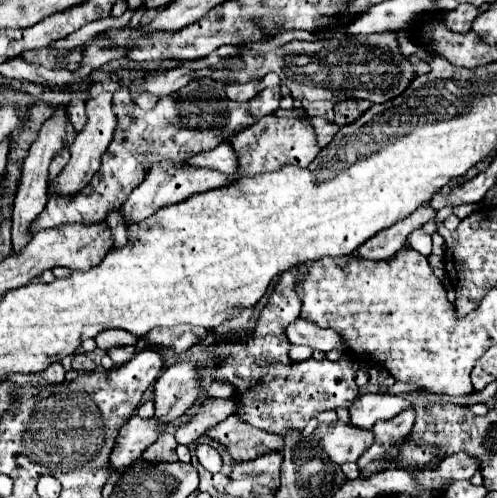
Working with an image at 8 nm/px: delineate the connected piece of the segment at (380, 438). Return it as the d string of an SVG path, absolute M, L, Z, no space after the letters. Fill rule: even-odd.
M414 408L412 410L404 410L404 414L398 414L396 418L376 422L376 426L372 428L374 434L376 434L376 440L362 454L362 458L358 460L358 468L364 468L368 462L378 460L384 452L392 454L392 450L396 450L392 446L398 446L402 442L402 438L406 438L410 434L412 424L414 424Z

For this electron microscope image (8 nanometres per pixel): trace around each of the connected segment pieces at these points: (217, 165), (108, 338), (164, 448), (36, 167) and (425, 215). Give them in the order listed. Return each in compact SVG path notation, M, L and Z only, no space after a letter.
M222 142L220 146L216 146L214 150L206 150L204 154L194 154L192 158L188 158L188 166L218 170L226 176L232 176L238 170L236 154L234 154L234 148L230 146L230 142Z
M108 330L102 332L100 336L96 336L96 344L100 350L110 350L110 348L118 348L118 346L136 346L138 338L134 334L128 332L120 332L120 330Z
M162 434L148 450L144 450L146 462L176 462L176 438L174 434Z
M60 106L54 114L54 118L50 118L44 126L42 126L42 132L38 136L38 140L32 144L30 148L30 154L26 156L24 160L24 166L22 166L22 180L20 180L20 188L16 192L16 198L14 198L14 212L12 212L12 246L14 250L18 252L20 248L24 248L30 240L32 240L32 234L28 234L32 222L38 218L38 214L44 210L46 202L48 202L48 194L46 194L46 186L48 186L48 166L52 162L52 158L64 148L64 146L70 146L72 140L74 140L76 132L66 116L66 108Z
M420 206L414 214L396 222L396 226L390 226L388 230L382 230L380 234L376 234L376 238L370 238L368 242L364 242L364 246L360 246L360 250L356 250L358 258L362 258L362 260L388 260L390 256L394 256L402 248L408 234L412 230L420 228L420 224L426 224L434 214L436 214L436 210Z

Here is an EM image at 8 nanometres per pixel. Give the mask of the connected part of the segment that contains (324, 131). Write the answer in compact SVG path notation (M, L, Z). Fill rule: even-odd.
M312 118L312 126L316 130L316 138L318 138L318 144L322 148L328 146L332 142L332 138L336 136L336 132L338 132L338 126L328 122L328 120L324 120L324 118Z

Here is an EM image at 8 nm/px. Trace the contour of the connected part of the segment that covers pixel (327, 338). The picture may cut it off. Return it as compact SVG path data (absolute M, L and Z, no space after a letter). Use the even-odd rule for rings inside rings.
M300 318L286 328L286 336L292 344L306 344L312 350L322 350L322 352L330 352L334 348L340 352L344 350L344 342L340 342L336 330L328 330L328 328L324 330Z

